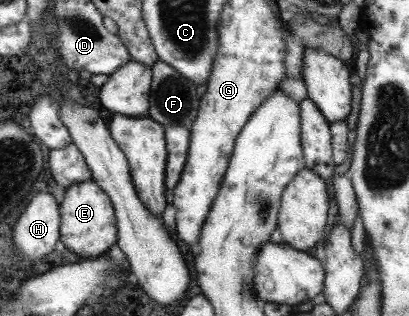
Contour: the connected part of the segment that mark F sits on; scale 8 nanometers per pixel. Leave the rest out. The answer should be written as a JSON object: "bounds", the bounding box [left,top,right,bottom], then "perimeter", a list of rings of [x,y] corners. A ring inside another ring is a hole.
{"bounds":[148,60,201,129],"perimeter":[[[161,60],[151,68],[153,90],[150,92],[148,116],[165,127],[184,125],[192,129],[201,103],[197,85]]]}

